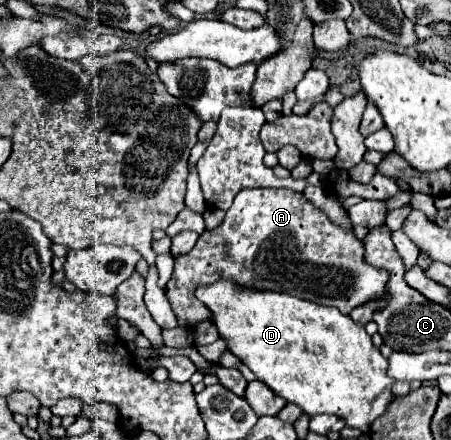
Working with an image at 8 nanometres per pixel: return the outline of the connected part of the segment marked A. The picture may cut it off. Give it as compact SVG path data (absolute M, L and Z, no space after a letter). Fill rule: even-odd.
M250 188L240 190L234 198L234 204L226 212L226 218L214 230L204 230L196 246L174 260L174 274L166 284L166 298L180 322L182 328L196 328L210 318L210 310L198 302L194 290L198 286L208 286L218 280L232 280L240 288L258 290L258 292L288 292L302 300L310 300L322 306L334 306L342 314L350 314L356 306L362 306L384 294L388 272L376 270L364 262L364 246L354 236L340 226L332 224L324 212L320 212L304 194L286 190L286 188Z

